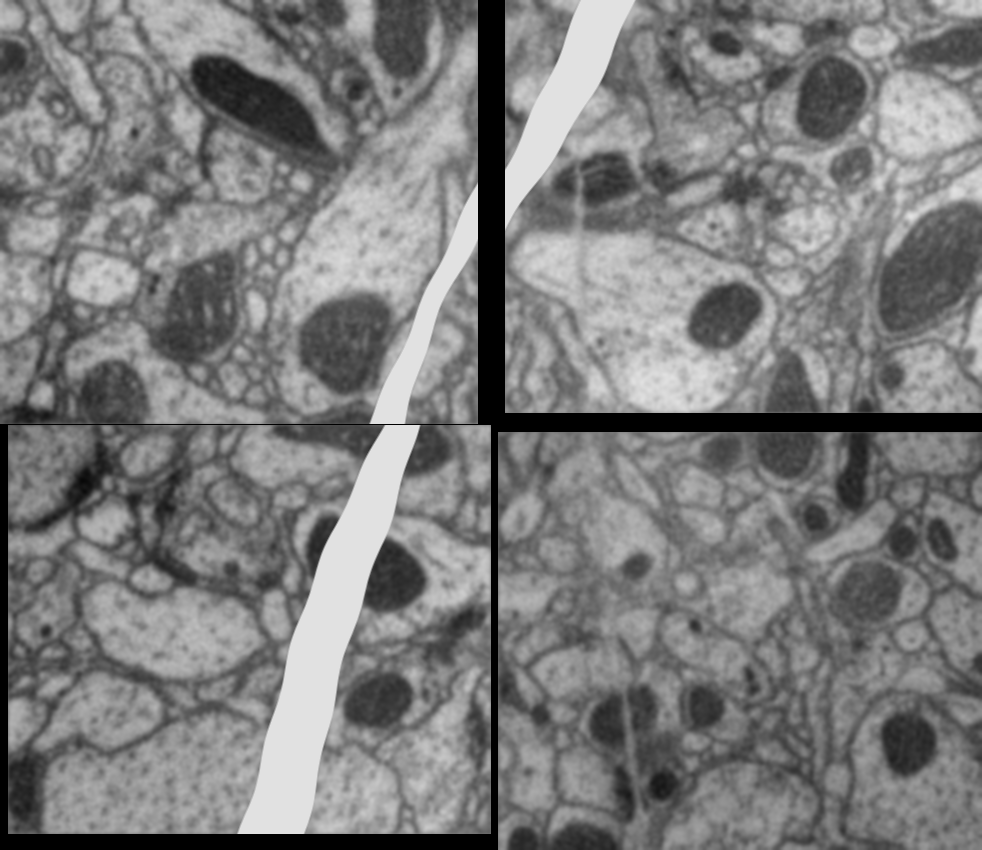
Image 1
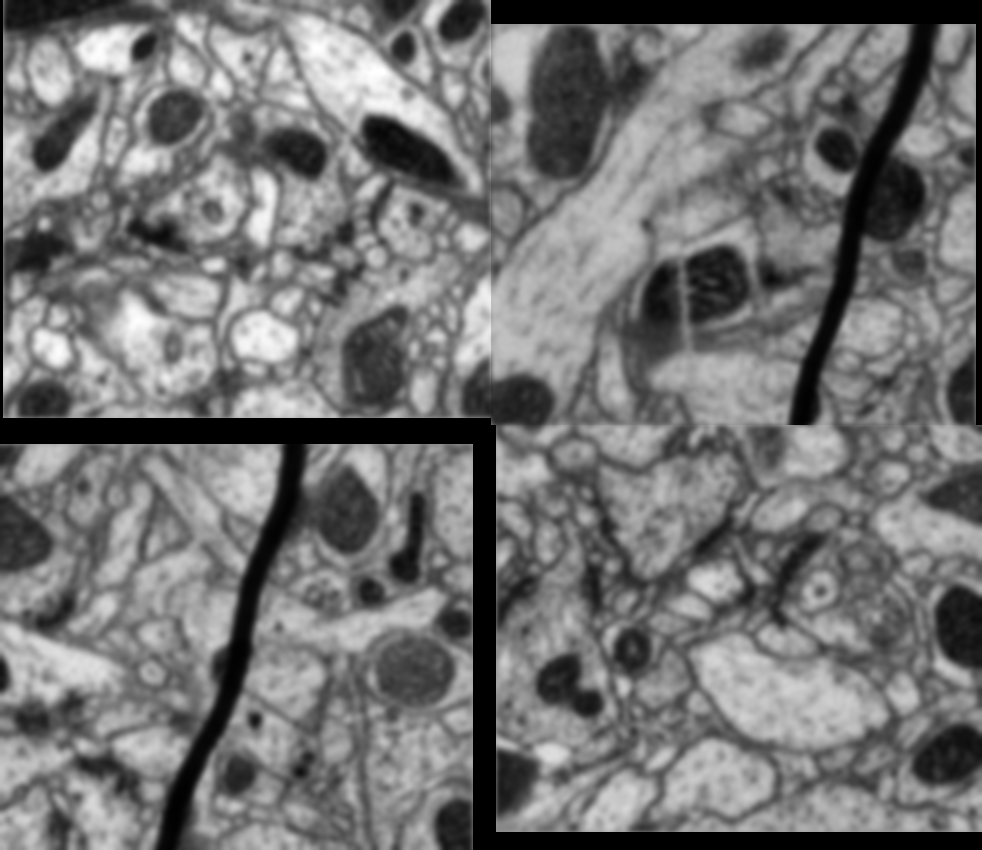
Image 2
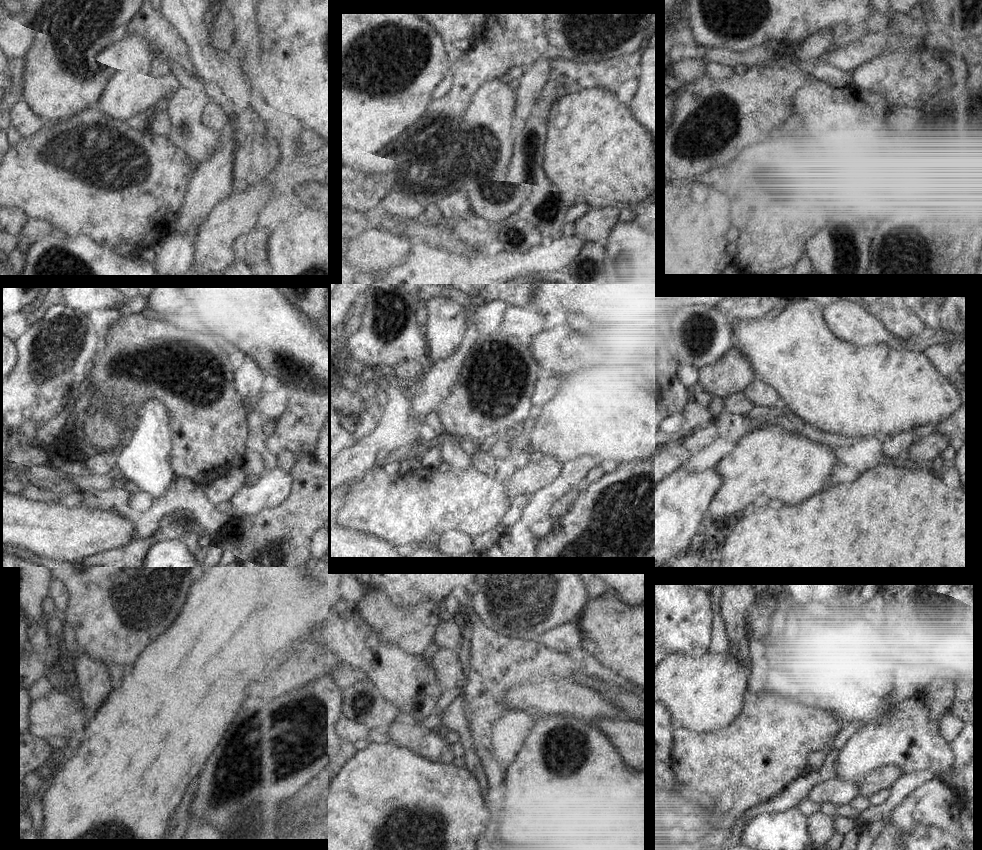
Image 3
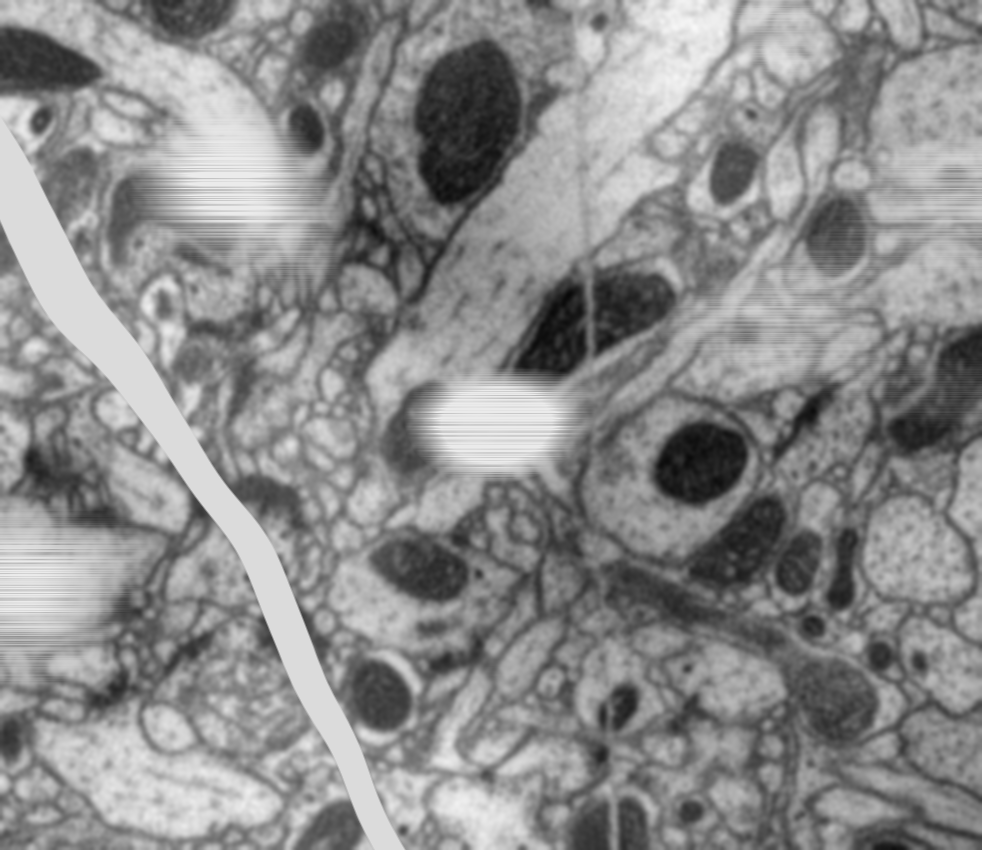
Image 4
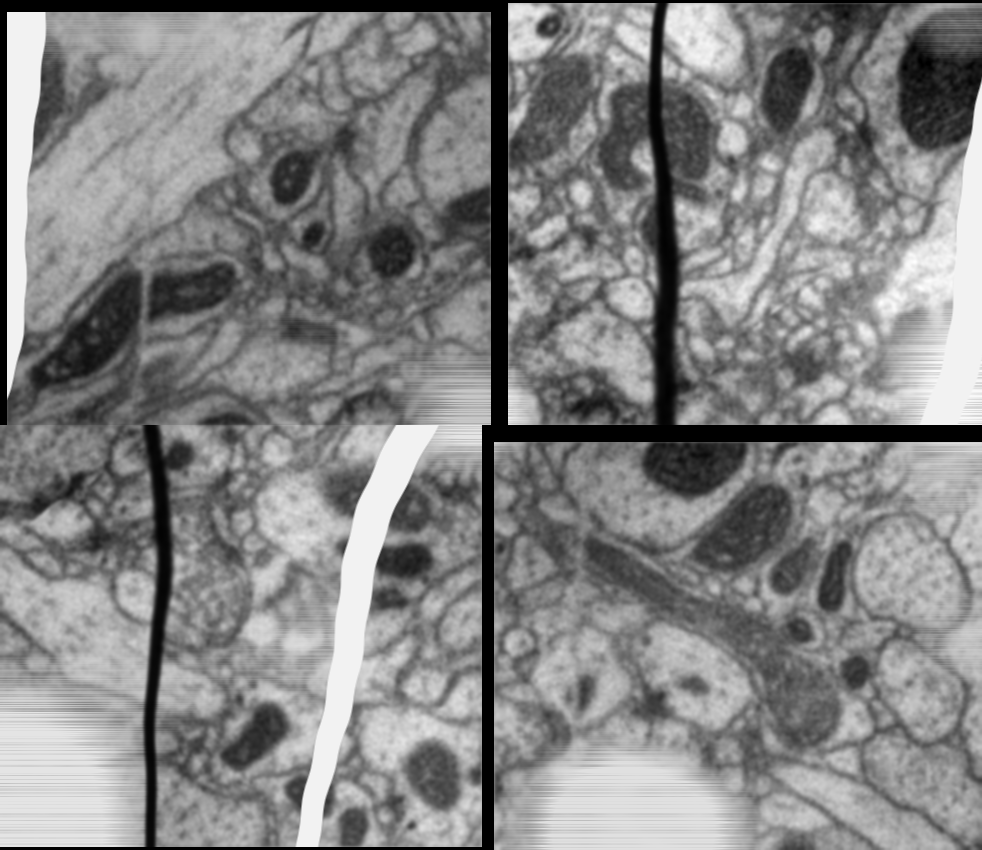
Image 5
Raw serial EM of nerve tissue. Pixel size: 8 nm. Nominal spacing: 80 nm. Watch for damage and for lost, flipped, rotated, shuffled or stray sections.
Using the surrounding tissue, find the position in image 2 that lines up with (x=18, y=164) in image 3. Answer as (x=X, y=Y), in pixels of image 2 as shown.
(x=923, y=507)

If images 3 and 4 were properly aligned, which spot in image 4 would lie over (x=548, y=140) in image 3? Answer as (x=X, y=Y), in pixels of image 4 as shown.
(x=868, y=541)

